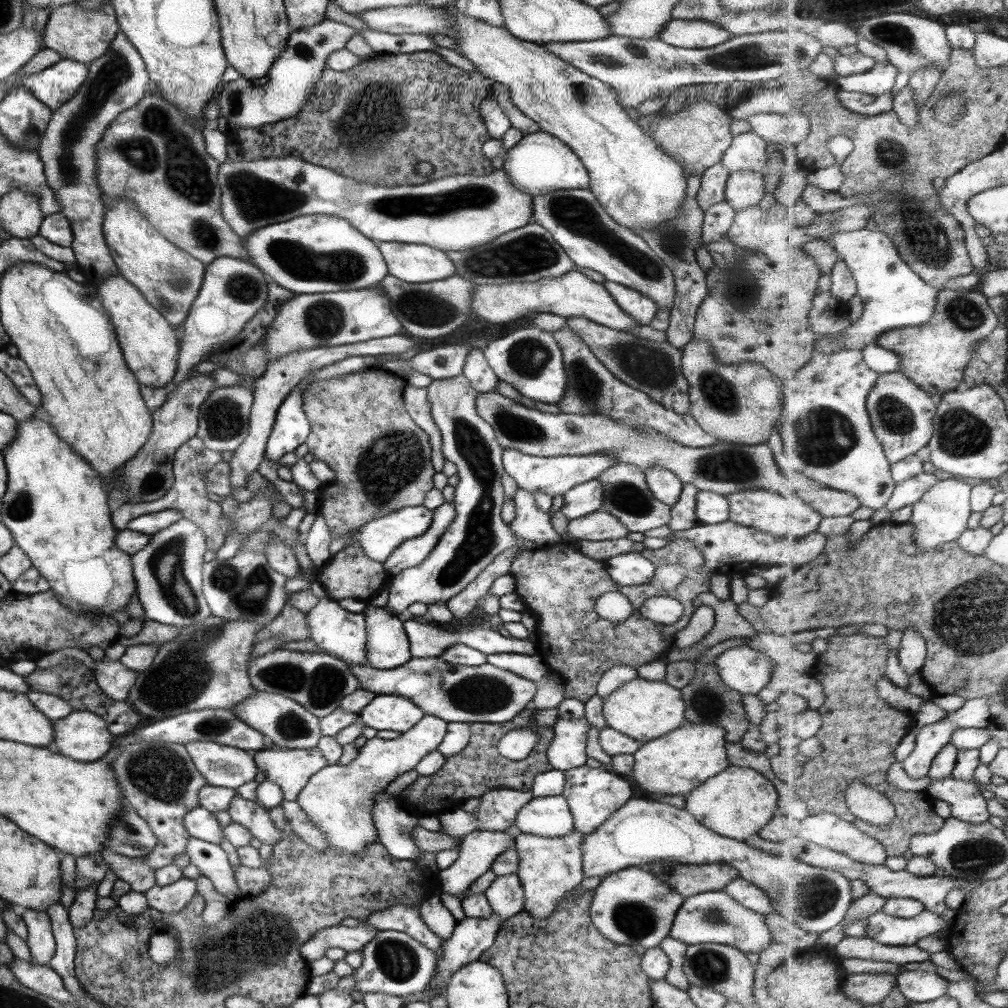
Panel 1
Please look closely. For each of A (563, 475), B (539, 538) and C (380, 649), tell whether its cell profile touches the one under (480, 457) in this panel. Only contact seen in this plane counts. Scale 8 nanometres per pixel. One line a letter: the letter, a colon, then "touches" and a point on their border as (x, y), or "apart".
A: touches (501, 461)
B: touches (520, 537)
C: touches (388, 612)

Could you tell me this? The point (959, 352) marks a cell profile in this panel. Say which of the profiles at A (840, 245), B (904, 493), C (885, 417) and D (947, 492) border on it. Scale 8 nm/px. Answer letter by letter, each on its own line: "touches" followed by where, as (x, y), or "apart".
A: touches (932, 315)
B: apart
C: touches (918, 384)
D: apart

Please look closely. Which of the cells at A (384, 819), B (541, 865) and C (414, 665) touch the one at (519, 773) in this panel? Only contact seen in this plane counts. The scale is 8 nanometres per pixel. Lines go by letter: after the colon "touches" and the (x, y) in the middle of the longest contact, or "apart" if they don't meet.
A: touches (405, 808)
B: apart
C: touches (498, 722)

